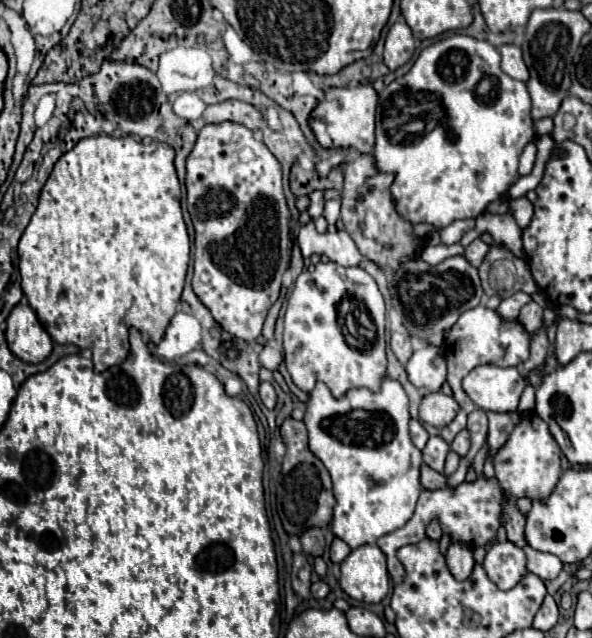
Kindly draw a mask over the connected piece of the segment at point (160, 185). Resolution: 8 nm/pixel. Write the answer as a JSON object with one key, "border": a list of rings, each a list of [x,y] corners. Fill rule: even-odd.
{"border":[[[95,135],[95,137],[81,139],[71,151],[63,153],[59,157],[59,161],[55,163],[47,183],[41,189],[39,205],[19,239],[17,253],[19,253],[19,275],[21,275],[23,295],[27,297],[29,305],[37,313],[39,323],[45,327],[45,331],[49,333],[53,343],[77,345],[81,349],[91,349],[95,373],[101,373],[107,367],[119,365],[127,359],[127,353],[129,353],[127,331],[129,331],[129,327],[135,327],[141,333],[147,333],[149,339],[157,345],[163,339],[171,317],[179,309],[179,299],[181,299],[185,273],[187,273],[187,265],[189,265],[189,235],[187,235],[187,227],[185,227],[183,213],[181,213],[181,203],[179,203],[181,187],[179,187],[179,179],[177,179],[177,173],[173,167],[173,157],[175,157],[175,151],[167,143],[161,143],[161,141],[143,145],[129,135],[119,137],[119,139],[109,137],[109,135]]]}

